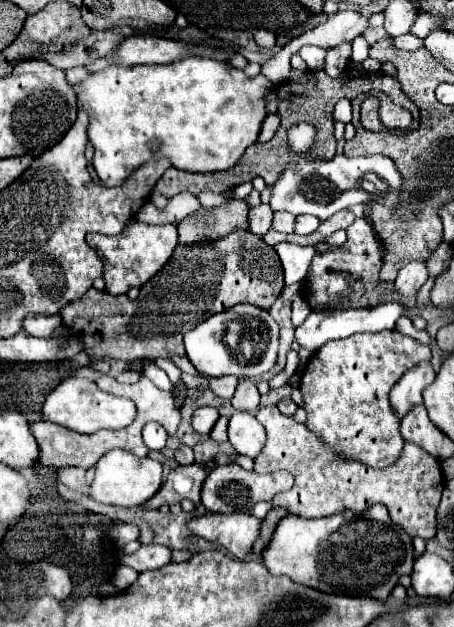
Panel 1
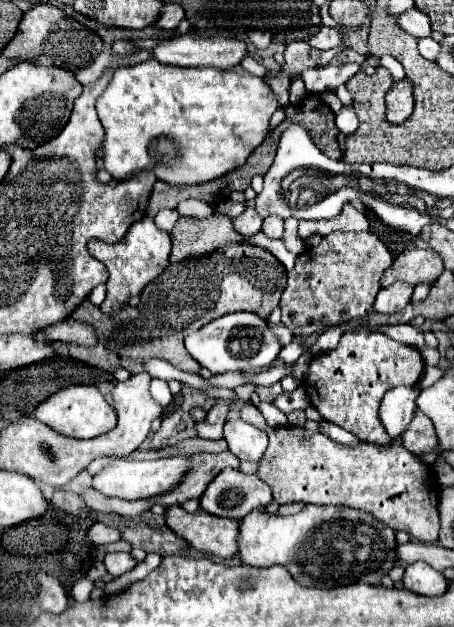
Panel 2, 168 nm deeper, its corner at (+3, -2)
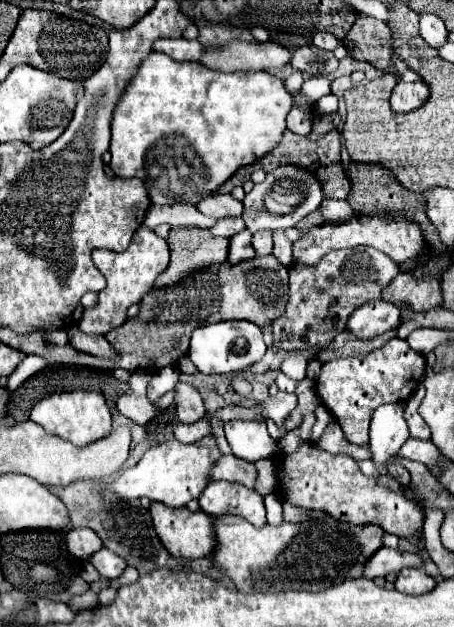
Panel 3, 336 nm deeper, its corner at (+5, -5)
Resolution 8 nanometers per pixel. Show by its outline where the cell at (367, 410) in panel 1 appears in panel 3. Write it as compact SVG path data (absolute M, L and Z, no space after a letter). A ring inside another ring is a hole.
M395 337L365 357L345 357L325 363L315 387L323 405L341 425L345 437L355 445L367 445L373 411L383 403L407 401L423 381L423 373L425 357L413 351L407 341Z

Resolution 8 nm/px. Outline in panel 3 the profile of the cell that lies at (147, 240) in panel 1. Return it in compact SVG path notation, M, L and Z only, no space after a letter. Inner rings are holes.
M141 225L135 231L127 251L113 253L107 249L95 249L93 251L93 263L103 273L103 277L107 279L107 287L99 293L97 307L85 309L79 327L83 333L105 335L111 329L123 325L127 319L127 309L133 303L139 303L143 299L143 295L147 295L153 289L155 279L159 277L159 273L165 271L165 267L169 263L169 247L167 247L167 241L161 239L155 231Z

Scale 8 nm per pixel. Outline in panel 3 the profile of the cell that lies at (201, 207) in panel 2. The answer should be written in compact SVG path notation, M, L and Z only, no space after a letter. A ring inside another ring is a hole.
M211 195L211 197L205 197L197 209L203 213L203 215L211 215L211 217L239 217L241 211L243 211L243 205L241 201L237 201L233 195Z

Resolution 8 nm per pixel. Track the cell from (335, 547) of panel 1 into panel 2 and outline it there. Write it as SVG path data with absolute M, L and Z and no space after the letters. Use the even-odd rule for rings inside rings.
M305 506L301 512L293 516L279 516L253 510L241 520L241 534L239 534L239 556L243 564L269 568L269 566L285 566L287 572L301 584L301 586L315 586L315 588L337 588L355 582L367 582L371 586L379 586L381 578L397 566L397 540L395 532L379 522L369 512L353 510L345 506Z

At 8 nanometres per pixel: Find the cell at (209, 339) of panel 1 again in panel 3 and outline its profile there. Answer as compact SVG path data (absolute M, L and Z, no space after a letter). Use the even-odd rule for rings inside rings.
M223 321L217 325L203 325L197 327L191 335L191 345L187 351L187 357L193 361L193 365L201 373L233 373L243 371L247 365L259 361L267 351L267 345L263 343L263 333L255 323L249 321Z

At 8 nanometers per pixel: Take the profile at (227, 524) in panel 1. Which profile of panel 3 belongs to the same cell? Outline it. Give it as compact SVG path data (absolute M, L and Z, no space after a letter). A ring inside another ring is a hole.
M151 503L149 507L151 521L155 531L159 533L161 543L169 549L173 557L185 557L185 559L201 559L213 553L215 549L215 531L213 531L213 519L211 515L203 511L189 511L187 507L167 507L165 503Z

